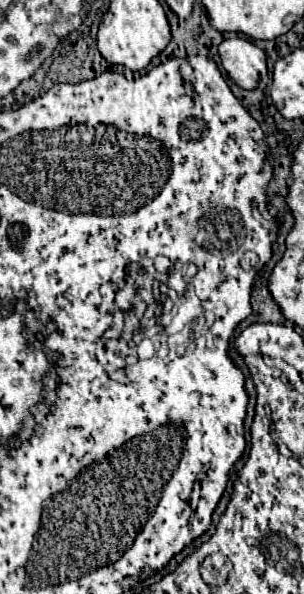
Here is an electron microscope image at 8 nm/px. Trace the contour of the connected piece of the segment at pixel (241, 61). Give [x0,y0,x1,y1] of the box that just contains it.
[219,38,269,90]

